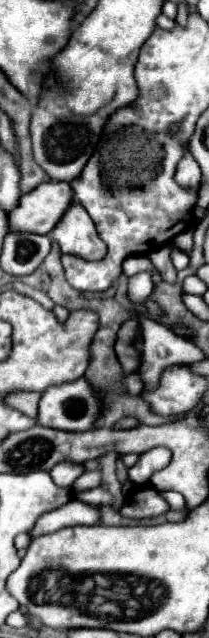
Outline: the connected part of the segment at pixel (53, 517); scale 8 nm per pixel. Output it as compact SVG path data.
M71 498L65 506L51 510L49 514L43 514L37 520L37 524L33 526L31 536L37 538L41 534L51 534L55 530L61 530L67 526L77 526L77 524L91 526L91 524L97 524L97 520L99 520L99 512L95 506L89 506L77 498Z

